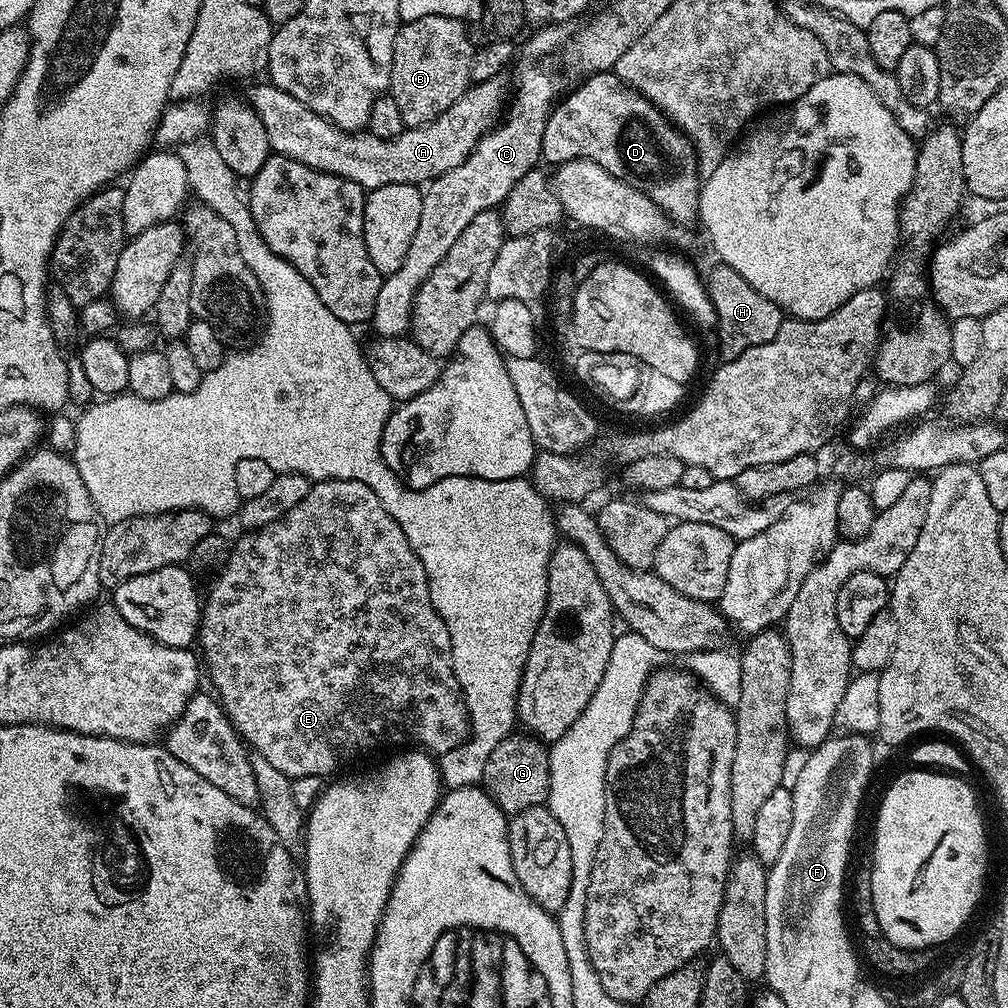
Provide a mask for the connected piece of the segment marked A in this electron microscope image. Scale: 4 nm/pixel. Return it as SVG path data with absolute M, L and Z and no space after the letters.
M503 75L490 78L481 84L472 84L464 96L450 106L434 122L426 122L421 128L405 127L401 136L383 140L371 131L344 132L335 128L329 120L314 114L298 98L278 90L270 82L256 84L246 96L247 103L262 118L268 141L277 156L289 156L294 162L302 162L314 170L329 172L346 178L358 187L371 190L387 184L427 185L442 174L454 170L478 146L480 139L496 127L510 96L510 84Z

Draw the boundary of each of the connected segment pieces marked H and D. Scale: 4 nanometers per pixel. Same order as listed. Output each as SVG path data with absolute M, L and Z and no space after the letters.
M717 263L716 268L706 272L706 285L710 302L717 311L717 329L720 334L720 357L721 361L738 358L750 346L762 346L762 342L770 342L774 334L778 334L778 326L786 319L785 313L770 298L762 298L738 270L730 266Z
M615 71L593 72L585 84L580 84L568 97L553 107L546 122L546 134L542 134L541 157L552 166L565 164L568 160L598 162L602 170L610 170L614 178L622 178L630 186L642 190L678 226L696 224L700 215L700 186L702 177L693 145L666 119L652 101L624 84Z

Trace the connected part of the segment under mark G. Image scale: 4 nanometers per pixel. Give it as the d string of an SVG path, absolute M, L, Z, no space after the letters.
M531 734L508 736L491 745L484 761L486 790L505 814L515 814L547 805L552 762L545 741Z

